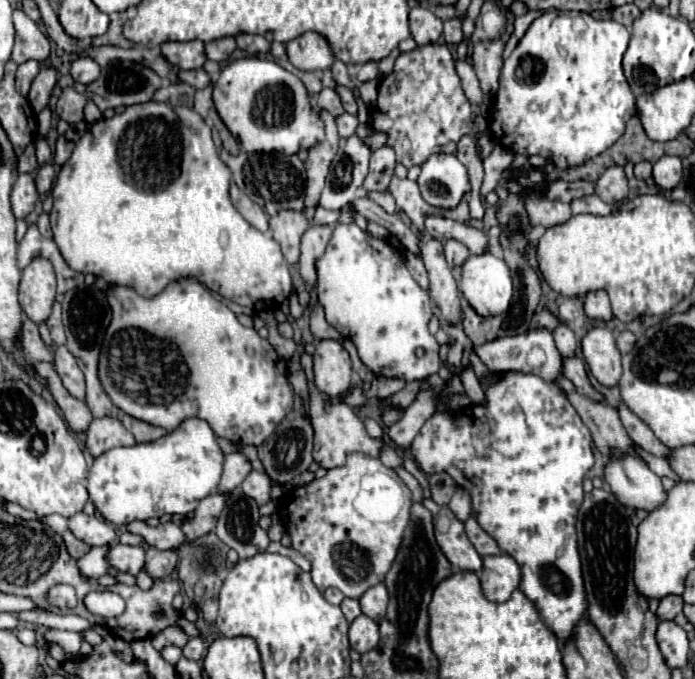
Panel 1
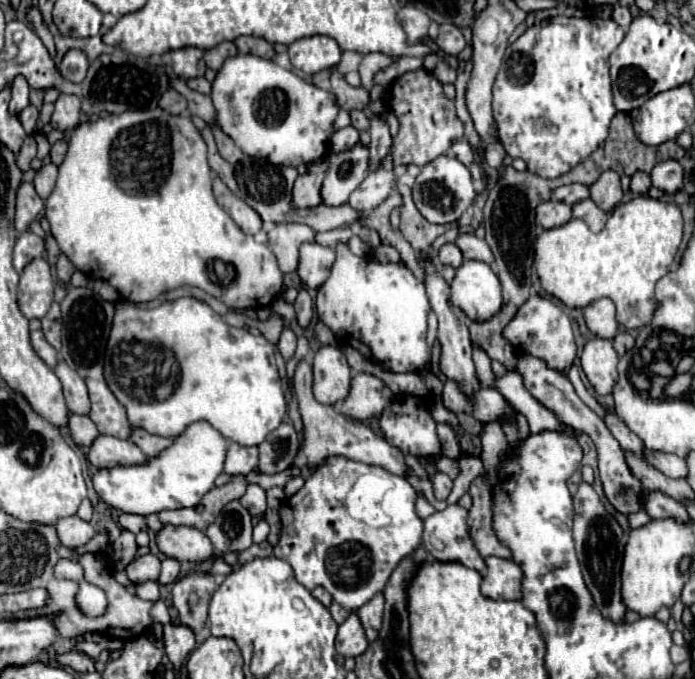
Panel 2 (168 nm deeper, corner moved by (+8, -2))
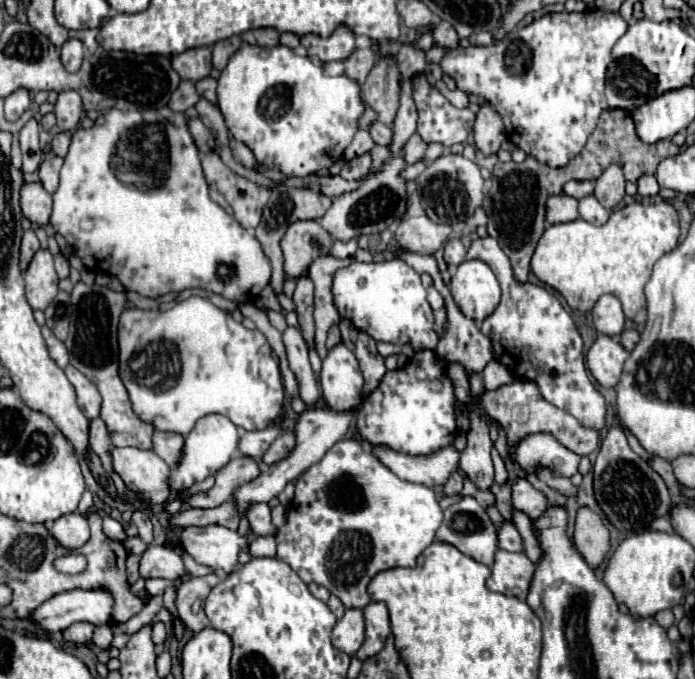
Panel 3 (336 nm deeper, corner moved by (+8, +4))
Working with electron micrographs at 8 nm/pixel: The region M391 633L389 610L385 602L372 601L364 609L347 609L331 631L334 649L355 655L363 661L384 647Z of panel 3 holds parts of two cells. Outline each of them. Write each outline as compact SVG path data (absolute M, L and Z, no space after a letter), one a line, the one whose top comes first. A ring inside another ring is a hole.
M372 601L363 609L365 620L365 639L355 656L363 661L369 656L375 656L384 647L391 633L389 610L385 602Z
M347 609L344 616L337 619L331 631L334 649L349 655L355 655L365 639L365 620L363 609Z

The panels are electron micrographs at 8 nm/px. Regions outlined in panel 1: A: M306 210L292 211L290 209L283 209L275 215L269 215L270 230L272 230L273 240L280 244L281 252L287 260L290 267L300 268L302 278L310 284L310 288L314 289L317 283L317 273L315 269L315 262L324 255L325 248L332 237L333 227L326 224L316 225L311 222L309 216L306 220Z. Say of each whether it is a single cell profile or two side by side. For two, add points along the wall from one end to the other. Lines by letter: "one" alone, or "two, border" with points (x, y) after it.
A: two, border (310, 220), (300, 237), (300, 252), (297, 265)

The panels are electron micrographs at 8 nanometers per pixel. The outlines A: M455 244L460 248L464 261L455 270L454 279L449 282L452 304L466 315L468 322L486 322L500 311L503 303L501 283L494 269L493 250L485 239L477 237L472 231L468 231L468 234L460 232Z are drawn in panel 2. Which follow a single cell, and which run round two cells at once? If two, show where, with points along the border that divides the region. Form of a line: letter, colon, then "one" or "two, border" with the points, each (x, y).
A: two, border (464, 261), (467, 259), (478, 259), (493, 266)

